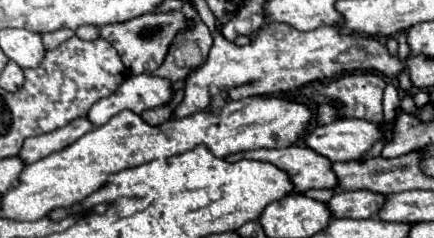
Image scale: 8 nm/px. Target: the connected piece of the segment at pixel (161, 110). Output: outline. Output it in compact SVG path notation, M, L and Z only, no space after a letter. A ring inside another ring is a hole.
M180 89L175 93L174 98L169 104L150 110L145 110L142 113L142 117L151 126L158 126L172 116L174 108L176 108L176 106L182 102L183 98L184 90Z

